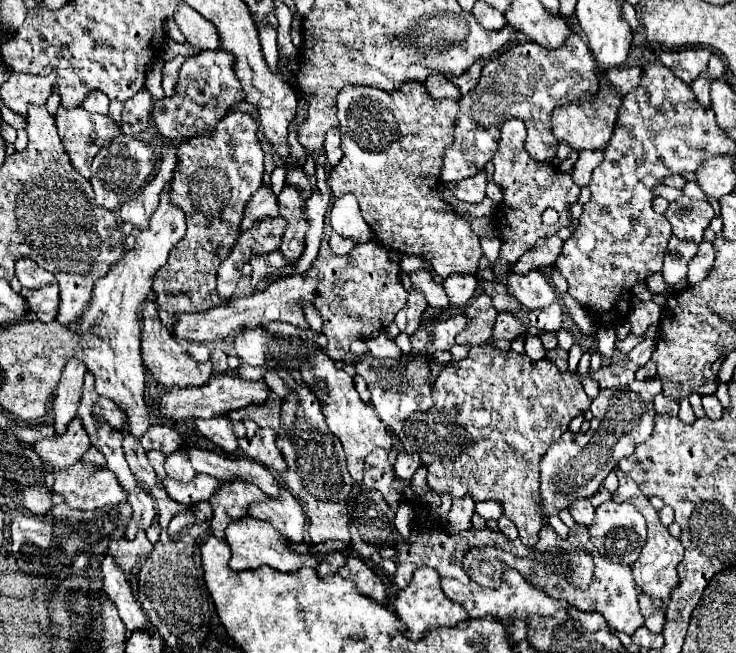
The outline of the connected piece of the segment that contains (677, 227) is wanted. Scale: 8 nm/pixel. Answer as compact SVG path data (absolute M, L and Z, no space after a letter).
M682 196L680 200L670 202L666 218L672 224L674 236L700 242L702 232L714 218L714 210L706 200L692 200L688 196Z

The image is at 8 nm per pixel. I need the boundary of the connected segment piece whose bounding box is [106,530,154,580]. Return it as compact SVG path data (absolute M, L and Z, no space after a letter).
M138 530L134 540L124 536L116 542L112 542L110 548L106 550L106 554L110 554L116 560L116 564L122 568L126 580L130 580L134 574L134 568L140 568L142 560L148 560L152 550L154 550L154 546L148 542L146 532Z

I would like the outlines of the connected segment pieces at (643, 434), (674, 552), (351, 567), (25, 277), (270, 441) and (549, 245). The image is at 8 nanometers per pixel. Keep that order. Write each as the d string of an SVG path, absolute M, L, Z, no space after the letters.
M658 376L648 380L634 380L620 388L602 388L592 400L590 430L586 434L562 434L540 462L540 512L544 524L550 516L558 516L562 510L582 498L592 498L602 488L604 478L624 458L636 452L654 430L654 406L652 398L662 390Z
M618 472L618 480L620 480L620 486L618 490L614 492L614 500L616 502L630 502L638 508L638 512L646 518L646 524L648 524L648 540L646 540L646 546L640 554L640 558L632 564L632 576L634 576L634 582L642 588L642 592L646 592L654 606L662 612L668 610L668 600L670 600L670 594L672 590L678 586L678 564L682 562L684 558L684 548L680 544L678 538L670 536L668 528L662 526L660 522L660 512L650 504L650 500L638 490L636 482L632 482L632 478L628 478L626 474L620 474Z
M348 556L346 566L342 566L342 568L338 570L338 574L340 574L342 578L354 582L356 588L358 588L364 596L372 598L372 600L378 602L378 604L384 604L386 594L384 594L384 584L382 584L382 580L380 580L360 558Z
M28 257L19 258L15 263L15 273L24 288L40 288L46 284L56 284L50 272L40 268L34 260Z
M270 428L258 430L254 438L242 438L240 440L240 450L254 462L260 462L268 470L282 474L288 470L284 456L280 454L276 446L276 432Z
M558 236L540 238L540 242L528 254L524 254L516 264L512 264L512 268L516 274L524 274L536 268L548 268L554 264L560 250L562 250L562 240Z

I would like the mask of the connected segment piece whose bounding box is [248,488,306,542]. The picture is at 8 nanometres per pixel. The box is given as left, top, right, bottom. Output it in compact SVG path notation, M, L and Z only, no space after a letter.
M286 488L278 500L268 498L266 502L258 502L256 506L252 506L252 510L248 514L262 518L262 510L272 510L270 524L274 528L278 528L280 532L284 532L290 542L304 542L306 514L304 514L300 502Z

